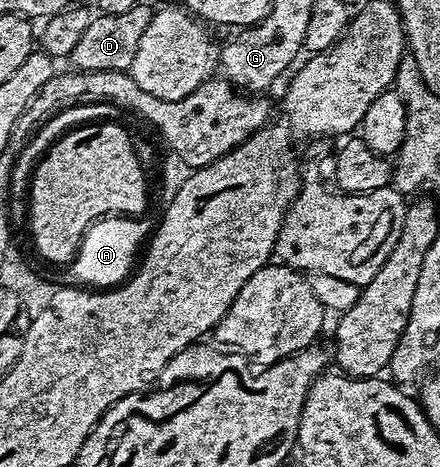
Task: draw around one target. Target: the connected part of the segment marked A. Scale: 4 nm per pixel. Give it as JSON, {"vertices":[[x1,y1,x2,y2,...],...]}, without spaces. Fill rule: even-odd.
{"vertices":[[112,215,93,223,85,232,81,247,71,261,69,269,75,279,73,281,91,289,109,289,122,284,134,268,137,246,152,232,152,222,147,220,145,217]]}

